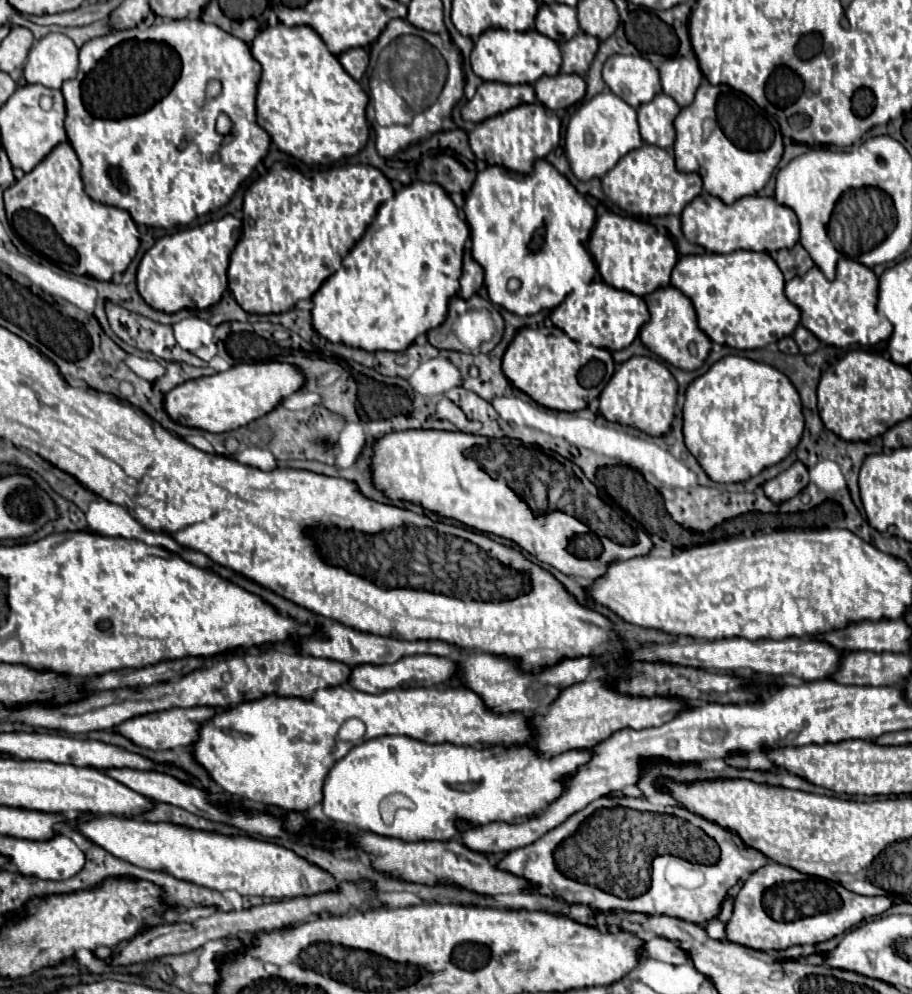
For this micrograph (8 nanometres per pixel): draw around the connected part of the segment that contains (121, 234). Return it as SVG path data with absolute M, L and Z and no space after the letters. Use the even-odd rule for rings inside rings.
M70 143L56 145L30 173L26 173L12 187L8 187L4 191L4 205L6 205L8 223L20 235L20 239L30 249L44 255L50 263L74 275L88 275L98 281L110 281L114 273L126 271L140 245L138 239L140 233L128 211L102 205L86 195L80 177L80 161Z

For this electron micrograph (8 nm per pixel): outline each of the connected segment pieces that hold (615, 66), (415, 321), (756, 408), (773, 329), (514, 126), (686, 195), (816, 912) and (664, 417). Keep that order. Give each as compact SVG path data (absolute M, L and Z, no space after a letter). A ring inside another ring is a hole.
M612 55L606 59L604 81L634 109L662 91L656 67L640 55Z
M414 181L406 187L402 187L392 201L388 201L380 211L378 211L378 217L374 219L374 223L366 229L366 235L352 247L352 251L346 255L346 259L342 261L342 267L330 277L326 279L326 283L322 283L322 287L314 293L312 301L314 301L314 307L312 307L312 323L314 323L314 329L320 333L320 335L326 335L326 339L330 339L332 343L346 343L350 347L360 347L360 349L366 349L366 351L402 351L406 349L418 335L426 333L428 329L434 329L438 327L444 317L446 317L446 309L448 309L448 299L454 297L460 289L458 285L458 279L462 275L462 260L464 253L464 245L470 237L470 229L468 229L468 223L460 217L460 211L458 207L452 203L452 199L448 197L448 193L438 185L438 183L424 183L424 181Z
M726 355L686 389L684 439L712 481L738 483L782 461L802 437L800 395L778 369L738 355Z
M766 251L684 255L672 271L672 285L694 303L698 325L710 341L734 349L766 347L792 335L800 323L800 309L784 295L784 275Z
M542 103L518 105L506 113L484 119L470 131L470 147L474 155L488 165L502 165L510 171L530 175L534 171L534 161L546 157L560 141L560 119L556 113Z
M644 143L640 149L626 153L604 177L602 189L606 197L630 215L680 215L680 211L702 191L698 173L682 173L674 165L670 151Z
M768 863L766 867L758 869L754 875L750 875L748 881L742 885L742 889L734 901L732 919L726 925L726 939L732 943L750 947L750 949L760 949L760 951L778 951L778 949L788 949L794 945L816 945L816 943L822 943L836 935L846 933L846 929L856 927L864 919L886 913L892 905L894 905L894 901L888 897L856 895L856 893L844 889L840 883L826 881L820 877L810 877L788 865ZM780 883L806 885L806 901L802 901L800 907L796 905L798 901L784 905L782 919L772 919L762 905L762 897L770 887L780 885Z
M630 357L616 369L600 393L600 413L608 421L632 425L648 435L664 435L674 419L676 391L676 379L660 361L650 357Z

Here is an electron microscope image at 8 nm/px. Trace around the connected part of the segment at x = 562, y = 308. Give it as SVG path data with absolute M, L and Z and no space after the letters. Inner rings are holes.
M592 281L586 291L570 293L564 303L552 309L552 323L562 329L576 343L590 343L608 351L618 351L628 347L644 323L650 321L650 313L642 297L628 291L618 291L604 281Z

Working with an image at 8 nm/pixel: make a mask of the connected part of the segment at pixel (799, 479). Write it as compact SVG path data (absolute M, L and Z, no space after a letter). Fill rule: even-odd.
M796 461L786 471L782 471L780 475L776 475L774 479L766 481L764 483L764 493L774 503L782 503L782 501L788 501L794 495L798 495L808 483L810 483L810 479L808 479L806 465L800 463L800 461Z

